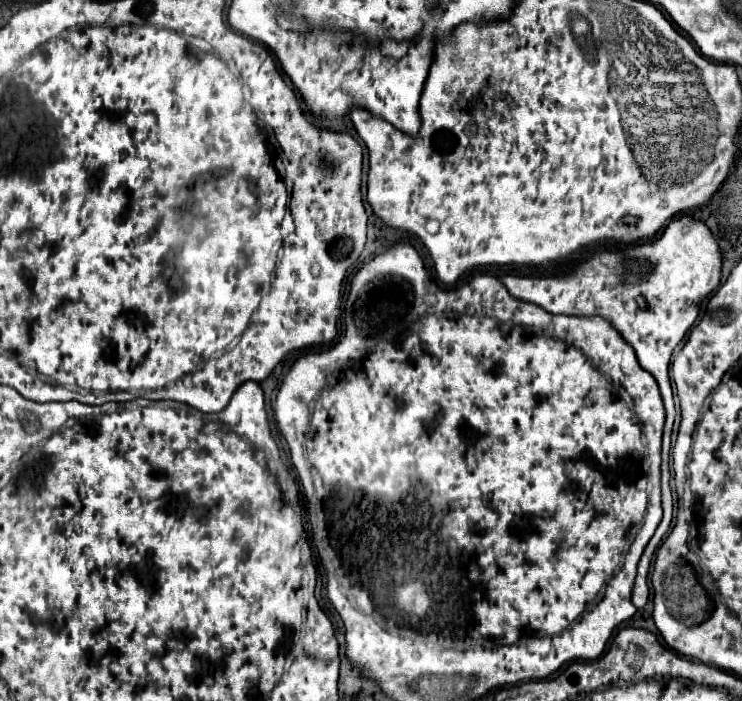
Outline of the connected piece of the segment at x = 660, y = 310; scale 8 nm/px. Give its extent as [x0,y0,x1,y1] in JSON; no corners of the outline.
[499,217,722,609]

